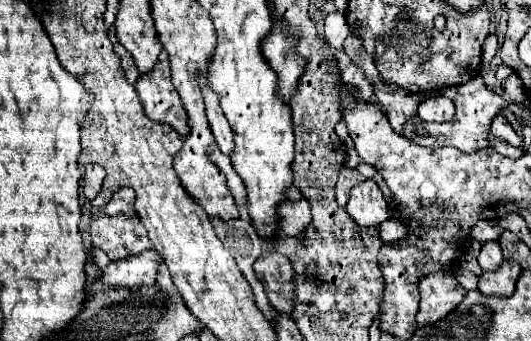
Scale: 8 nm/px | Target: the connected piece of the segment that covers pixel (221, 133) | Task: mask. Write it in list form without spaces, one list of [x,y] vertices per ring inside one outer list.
[[[199,76],[199,84],[203,86],[203,96],[205,96],[205,110],[207,110],[207,118],[209,118],[209,126],[215,134],[217,146],[223,154],[231,156],[233,148],[235,148],[235,138],[233,138],[233,130],[225,118],[225,114],[219,110],[219,98],[217,94],[207,86],[207,80]]]

